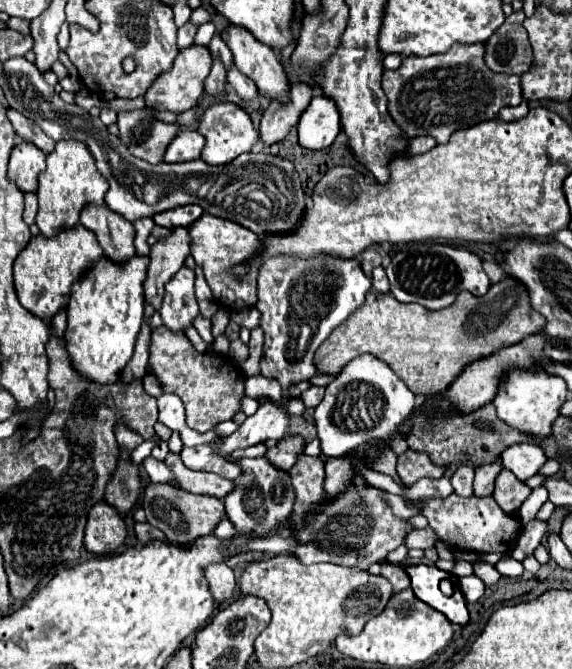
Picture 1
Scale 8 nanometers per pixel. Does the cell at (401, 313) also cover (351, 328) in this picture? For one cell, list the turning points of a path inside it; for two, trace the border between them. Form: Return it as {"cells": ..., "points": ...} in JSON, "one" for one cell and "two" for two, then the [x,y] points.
{"cells":"one","points":[[378,317],[355,325]]}

